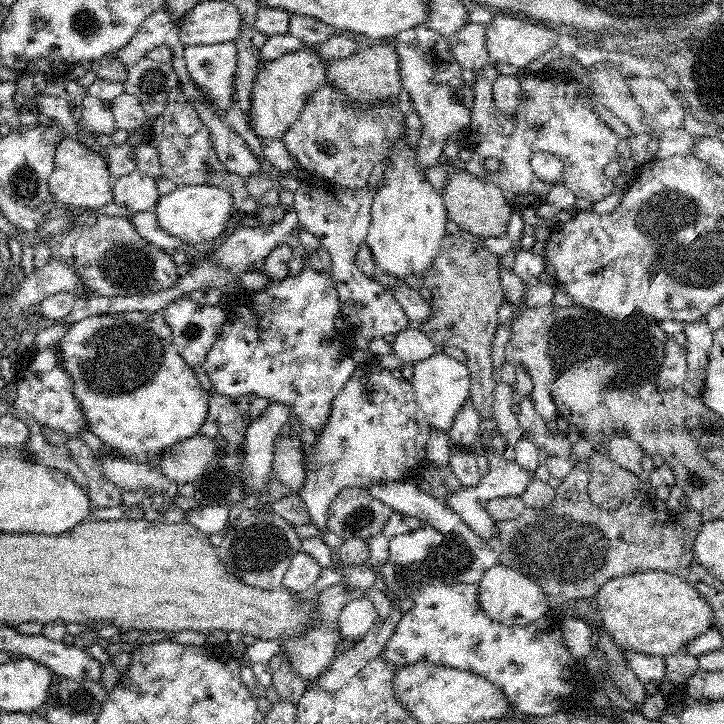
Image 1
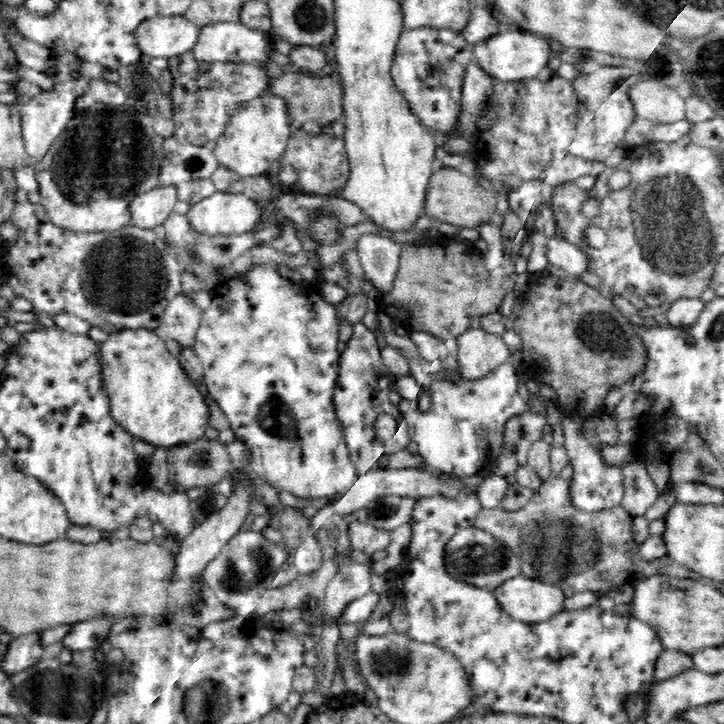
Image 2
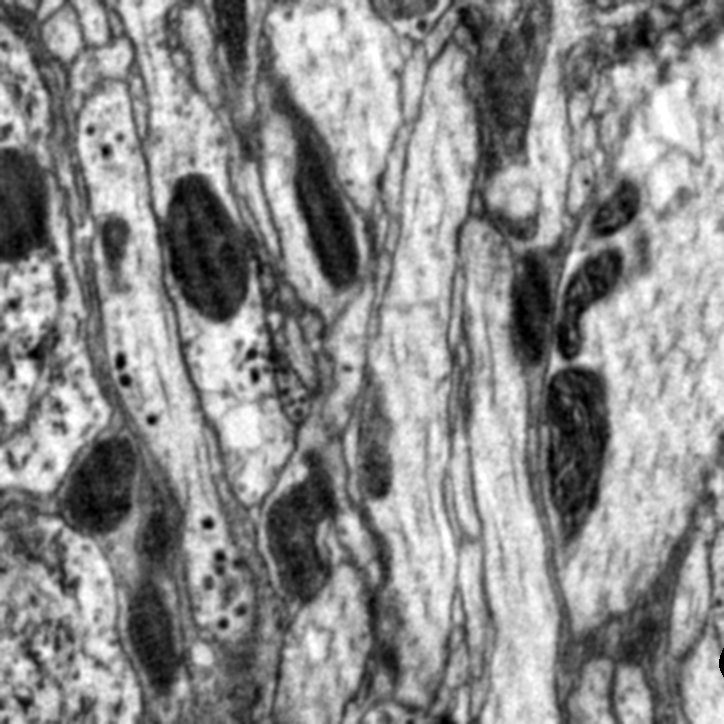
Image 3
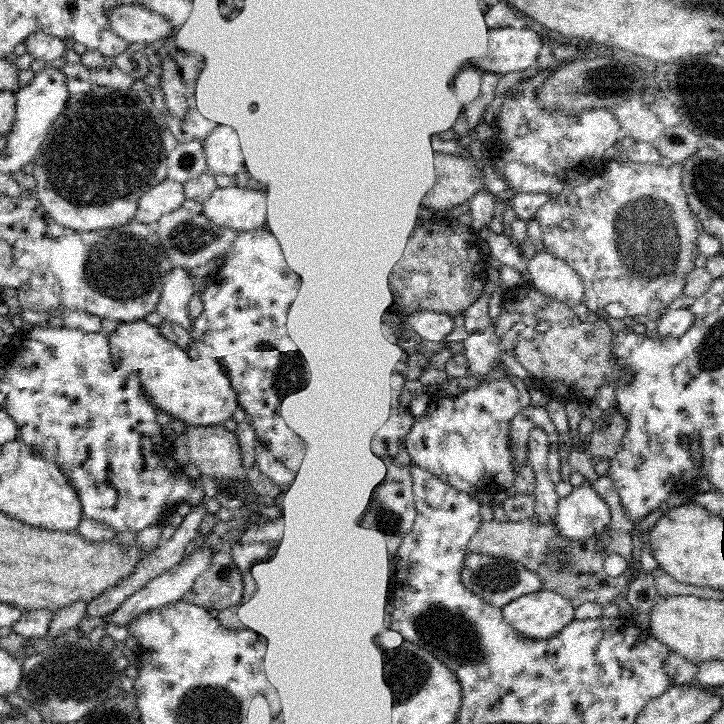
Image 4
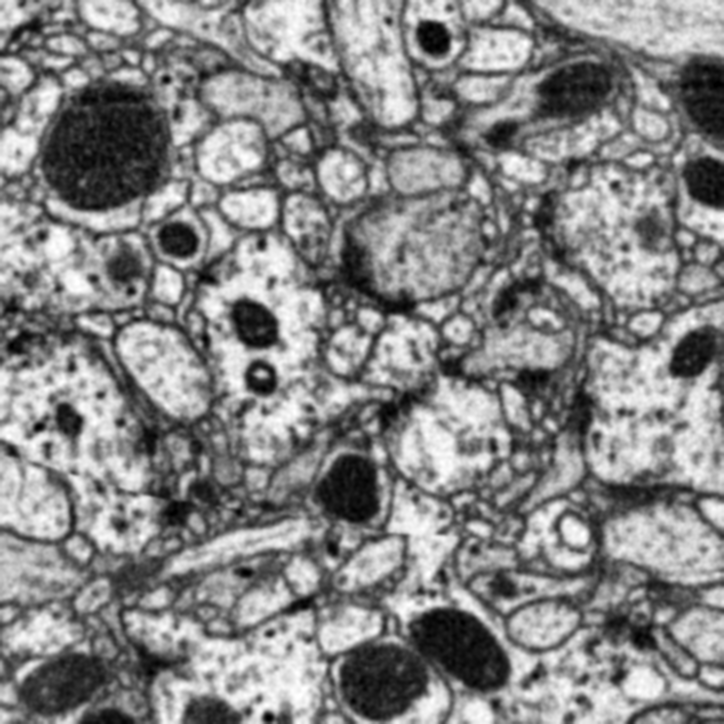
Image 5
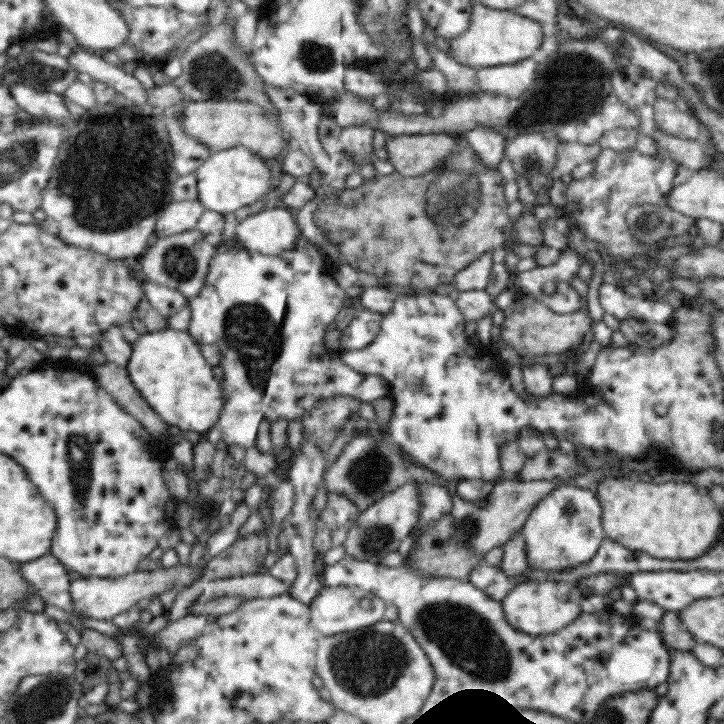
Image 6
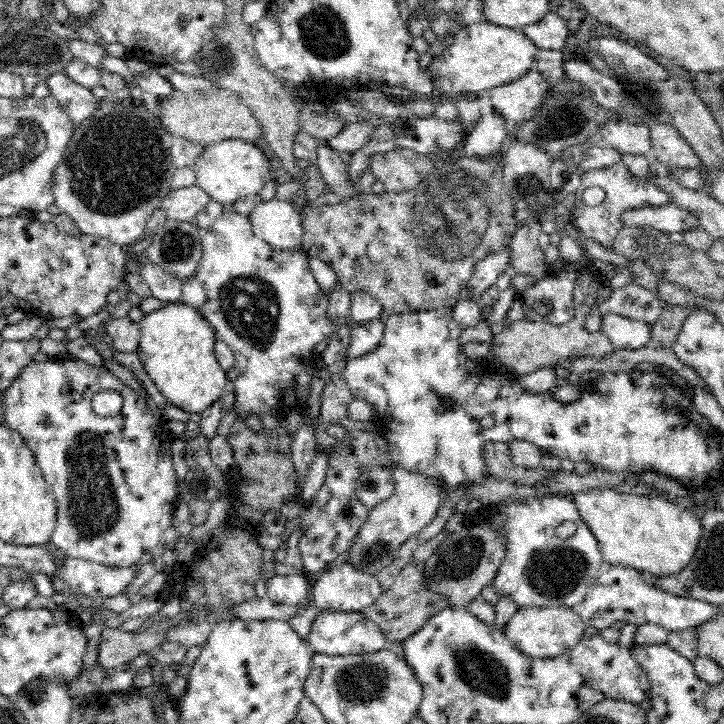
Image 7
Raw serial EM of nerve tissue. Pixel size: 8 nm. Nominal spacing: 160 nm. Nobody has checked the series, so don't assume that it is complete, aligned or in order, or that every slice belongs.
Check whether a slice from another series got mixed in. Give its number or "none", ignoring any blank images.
3

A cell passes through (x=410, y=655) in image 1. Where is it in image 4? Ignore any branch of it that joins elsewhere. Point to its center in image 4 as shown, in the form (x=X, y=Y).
(x=593, y=678)

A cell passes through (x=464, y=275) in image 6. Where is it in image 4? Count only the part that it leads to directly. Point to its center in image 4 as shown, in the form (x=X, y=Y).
(x=433, y=328)

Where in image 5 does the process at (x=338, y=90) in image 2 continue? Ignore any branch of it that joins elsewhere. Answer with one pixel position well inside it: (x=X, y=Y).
(x=278, y=107)

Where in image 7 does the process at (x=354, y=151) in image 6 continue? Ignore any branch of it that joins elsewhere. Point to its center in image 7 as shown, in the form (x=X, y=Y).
(x=354, y=136)

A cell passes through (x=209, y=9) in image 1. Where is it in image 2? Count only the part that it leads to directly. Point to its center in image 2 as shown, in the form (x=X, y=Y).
(x=166, y=36)

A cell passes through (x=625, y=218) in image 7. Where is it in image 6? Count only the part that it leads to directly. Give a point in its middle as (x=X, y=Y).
(x=707, y=195)

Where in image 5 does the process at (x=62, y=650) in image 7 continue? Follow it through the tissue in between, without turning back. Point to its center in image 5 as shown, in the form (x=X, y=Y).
(x=43, y=631)

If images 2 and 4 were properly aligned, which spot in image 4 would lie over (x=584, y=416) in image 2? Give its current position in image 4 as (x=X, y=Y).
(x=586, y=427)

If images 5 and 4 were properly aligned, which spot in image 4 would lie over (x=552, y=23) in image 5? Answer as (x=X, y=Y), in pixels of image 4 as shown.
(x=551, y=27)

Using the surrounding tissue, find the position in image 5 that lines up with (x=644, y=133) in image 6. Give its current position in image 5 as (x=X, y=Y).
(x=630, y=148)

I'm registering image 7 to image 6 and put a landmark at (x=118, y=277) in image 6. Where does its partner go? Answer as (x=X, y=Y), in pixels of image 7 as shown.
(x=121, y=260)

